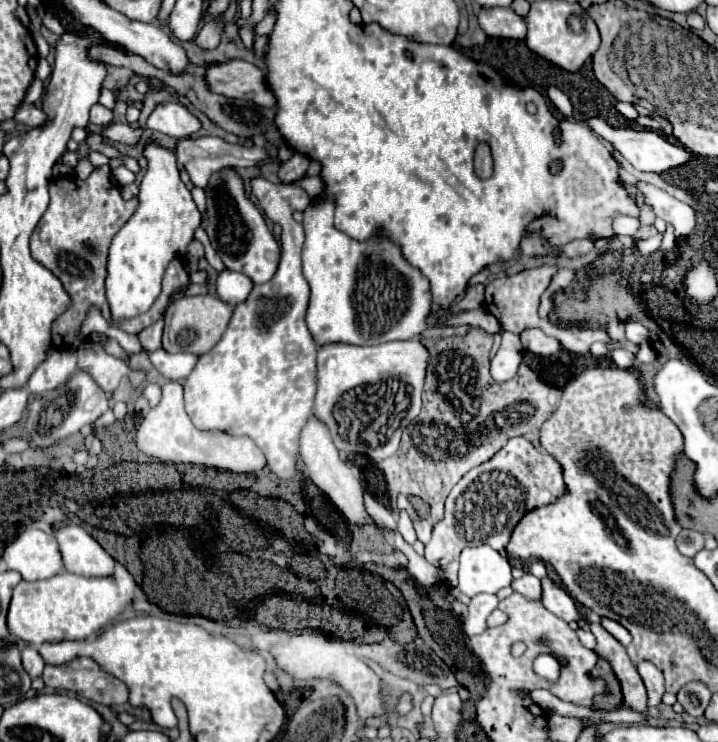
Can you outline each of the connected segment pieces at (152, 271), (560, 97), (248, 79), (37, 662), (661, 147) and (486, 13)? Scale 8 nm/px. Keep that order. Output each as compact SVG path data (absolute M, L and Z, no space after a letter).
M149 142L143 156L149 160L149 168L139 186L139 208L115 234L109 248L105 286L113 318L133 318L151 308L161 292L161 278L167 264L175 256L185 256L193 230L201 224L201 212L179 178L173 152L157 142Z
M549 88L547 90L547 94L549 94L549 98L551 98L551 102L559 108L559 112L563 114L563 116L567 116L567 118L573 118L573 106L571 106L571 100L559 90L559 88Z
M239 58L203 66L205 66L205 80L215 94L227 98L251 100L259 106L269 106L269 108L275 106L275 96L265 86L265 74L261 68Z
M23 646L21 648L21 658L23 658L23 668L27 670L27 674L31 678L39 678L41 672L43 672L43 666L45 666L39 652L35 648L31 648L31 646Z
M597 116L589 118L587 124L589 124L589 128L591 128L597 136L605 138L625 160L629 160L637 170L643 170L643 172L657 172L657 174L661 174L661 172L665 172L665 170L669 170L669 168L675 168L675 166L685 164L685 162L691 158L691 154L689 154L683 146L669 144L661 134L657 134L657 132L653 132L653 130L613 128L613 126L609 126L605 120L601 120L601 118L597 118Z
M481 8L477 18L487 36L523 40L527 34L525 18L515 14L511 8Z

